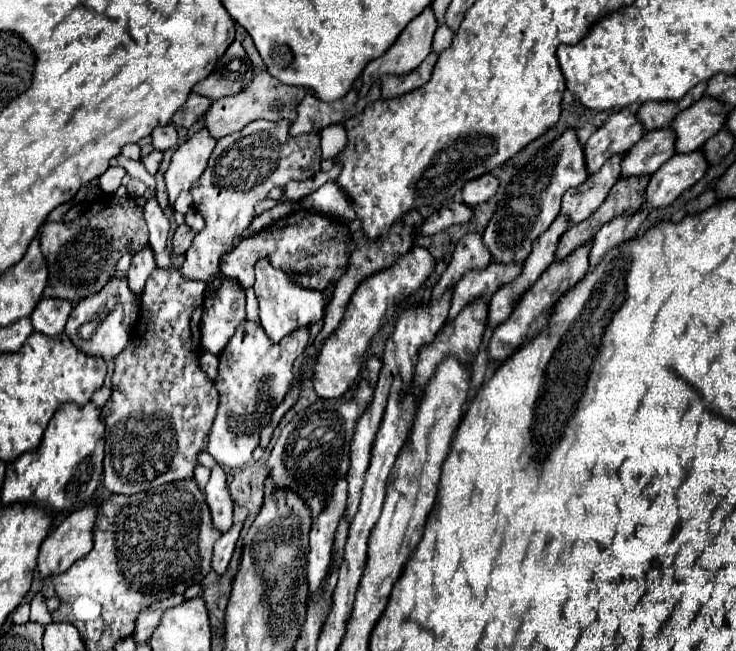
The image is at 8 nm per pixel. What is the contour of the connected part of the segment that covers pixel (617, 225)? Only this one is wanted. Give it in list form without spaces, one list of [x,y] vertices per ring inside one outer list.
[[[632,215],[628,219],[612,219],[612,223],[606,223],[598,233],[590,249],[590,269],[596,269],[598,263],[604,259],[604,255],[636,237],[636,225],[642,221],[640,215]]]

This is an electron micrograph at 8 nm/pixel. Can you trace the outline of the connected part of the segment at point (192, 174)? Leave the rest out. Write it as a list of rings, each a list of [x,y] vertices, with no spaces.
[[[200,129],[174,151],[172,163],[164,173],[170,205],[174,205],[182,191],[190,191],[192,185],[200,179],[214,147],[216,141],[208,135],[206,129]]]

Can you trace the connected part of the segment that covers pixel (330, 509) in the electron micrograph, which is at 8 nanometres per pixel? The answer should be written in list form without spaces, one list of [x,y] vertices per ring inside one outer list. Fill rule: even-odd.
[[[344,477],[338,479],[324,513],[320,513],[320,517],[316,517],[312,523],[310,553],[308,553],[310,595],[320,591],[320,587],[328,575],[328,569],[332,565],[334,533],[336,533],[338,521],[342,519],[344,509],[346,509],[346,489],[348,489],[348,481]]]

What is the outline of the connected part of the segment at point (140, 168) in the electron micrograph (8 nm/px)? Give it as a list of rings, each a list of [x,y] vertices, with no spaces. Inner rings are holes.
[[[124,155],[116,157],[116,163],[128,171],[131,178],[138,178],[145,183],[147,188],[156,190],[157,183],[154,176],[150,175],[140,160],[126,159]]]

